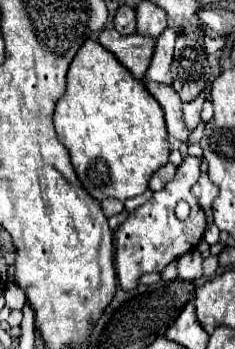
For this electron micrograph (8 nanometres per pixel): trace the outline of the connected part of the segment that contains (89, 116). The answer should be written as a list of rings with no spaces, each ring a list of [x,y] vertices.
[[[92,39],[82,45],[68,69],[66,93],[56,101],[54,109],[54,127],[60,143],[70,149],[74,169],[82,185],[98,201],[106,197],[126,201],[144,193],[148,189],[150,175],[162,167],[170,155],[164,113],[158,101],[148,93],[148,89],[144,89],[144,81],[134,79],[132,73],[116,59],[116,55]]]

